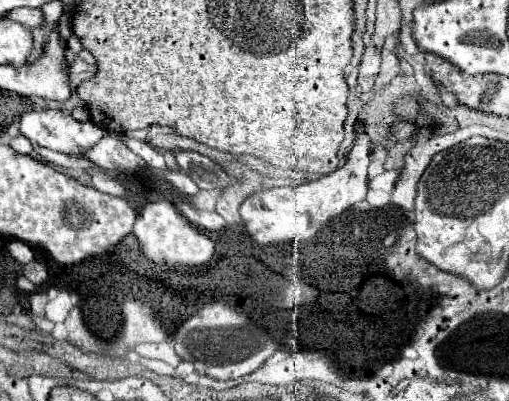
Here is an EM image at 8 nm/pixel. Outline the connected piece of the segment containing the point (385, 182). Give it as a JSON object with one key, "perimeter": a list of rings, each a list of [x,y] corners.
{"perimeter":[[[386,170],[380,176],[376,176],[374,180],[370,180],[370,188],[372,190],[384,190],[384,192],[392,192],[396,182],[400,178],[400,170]]]}

